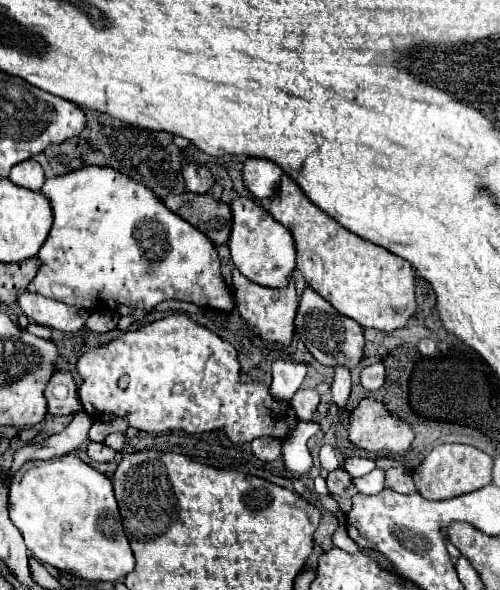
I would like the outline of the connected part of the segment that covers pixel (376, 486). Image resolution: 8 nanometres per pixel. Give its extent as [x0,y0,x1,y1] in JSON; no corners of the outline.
[353,468,385,494]

